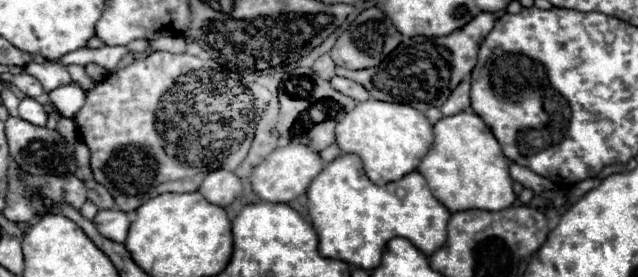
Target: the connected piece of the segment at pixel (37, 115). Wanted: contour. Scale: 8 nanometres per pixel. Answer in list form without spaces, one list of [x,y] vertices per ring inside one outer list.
[[[24,98],[20,102],[20,108],[18,110],[20,110],[20,118],[24,118],[26,122],[36,124],[36,126],[46,126],[48,116],[46,116],[44,108],[34,98]]]

